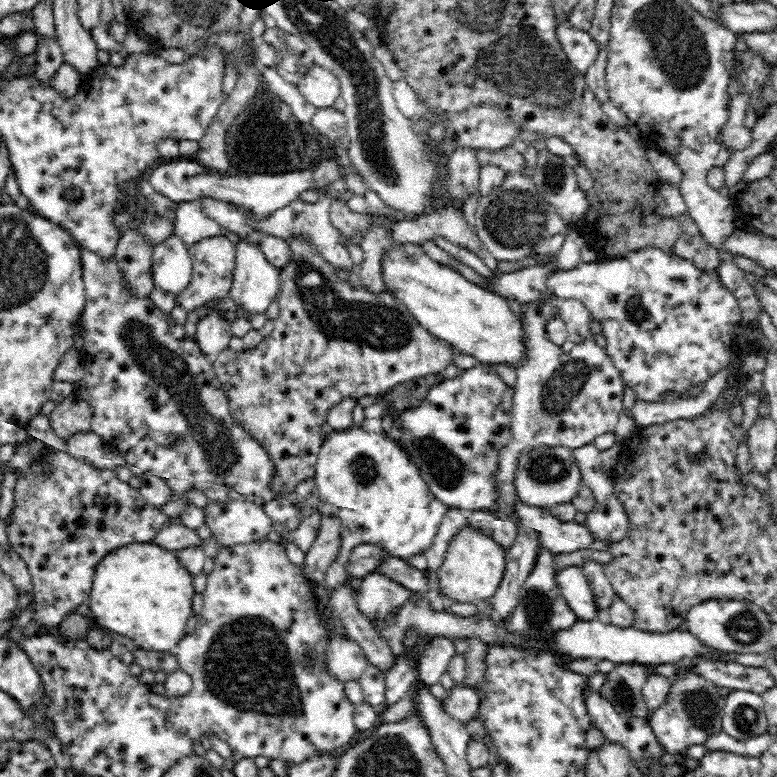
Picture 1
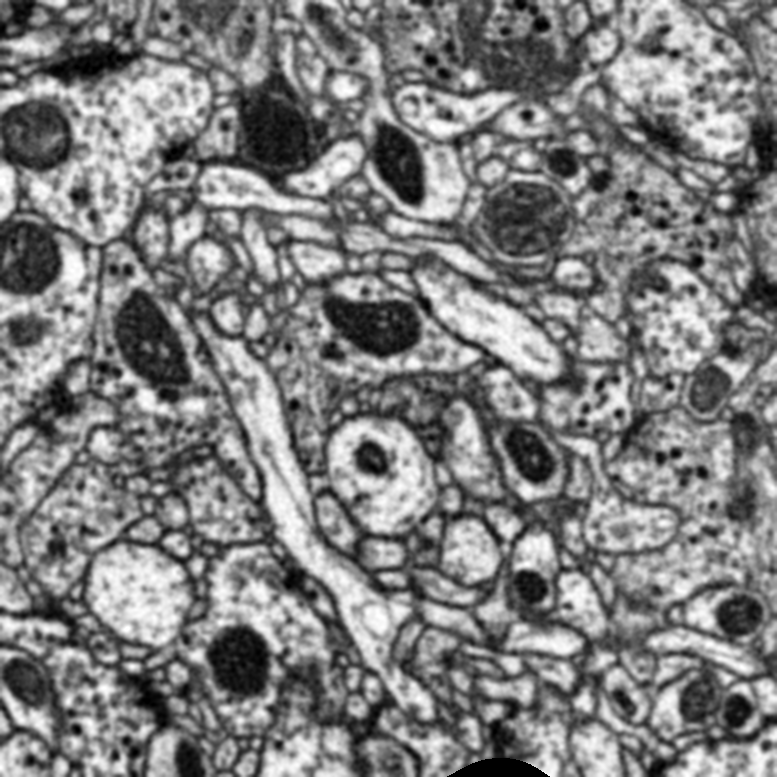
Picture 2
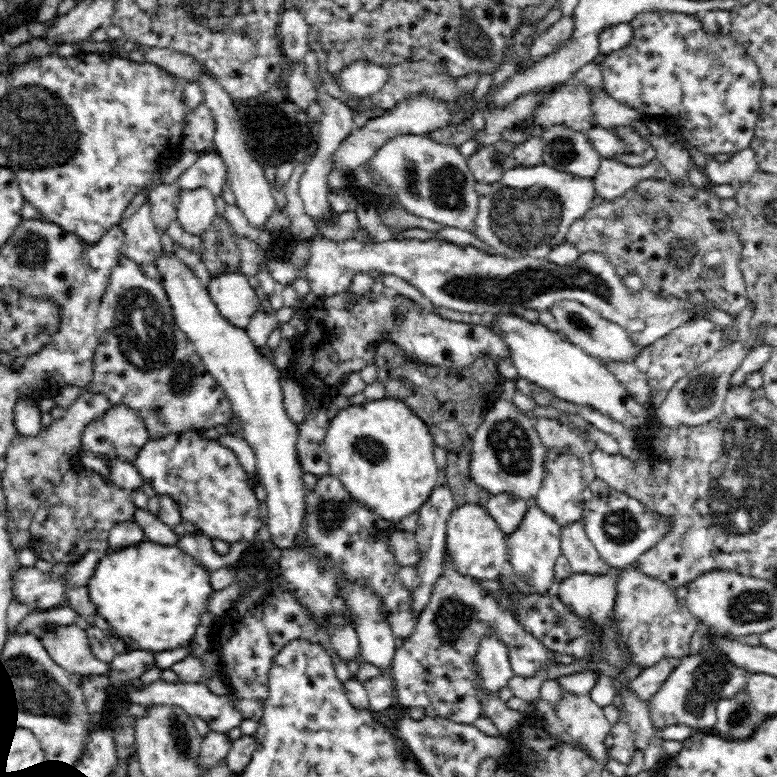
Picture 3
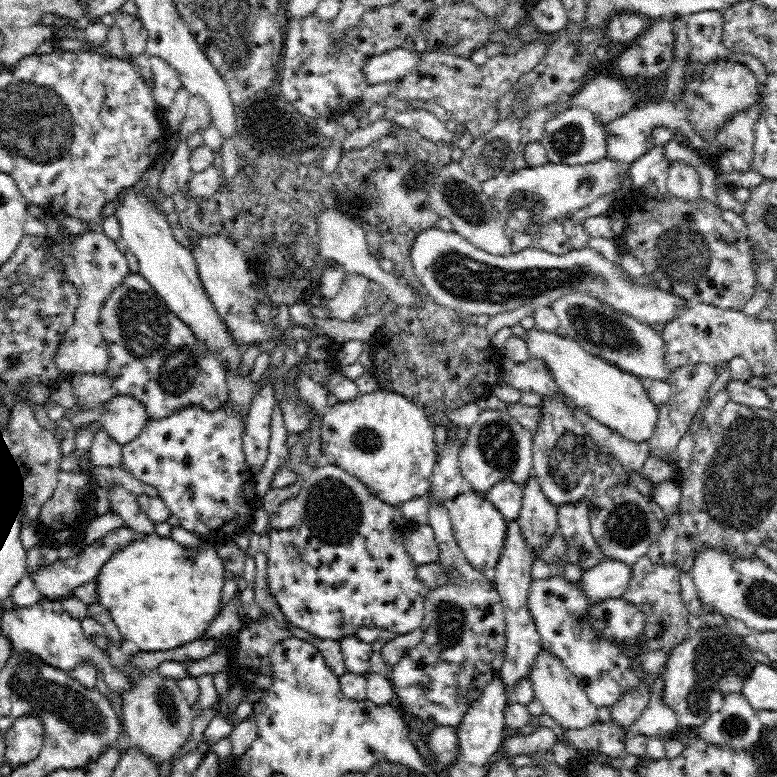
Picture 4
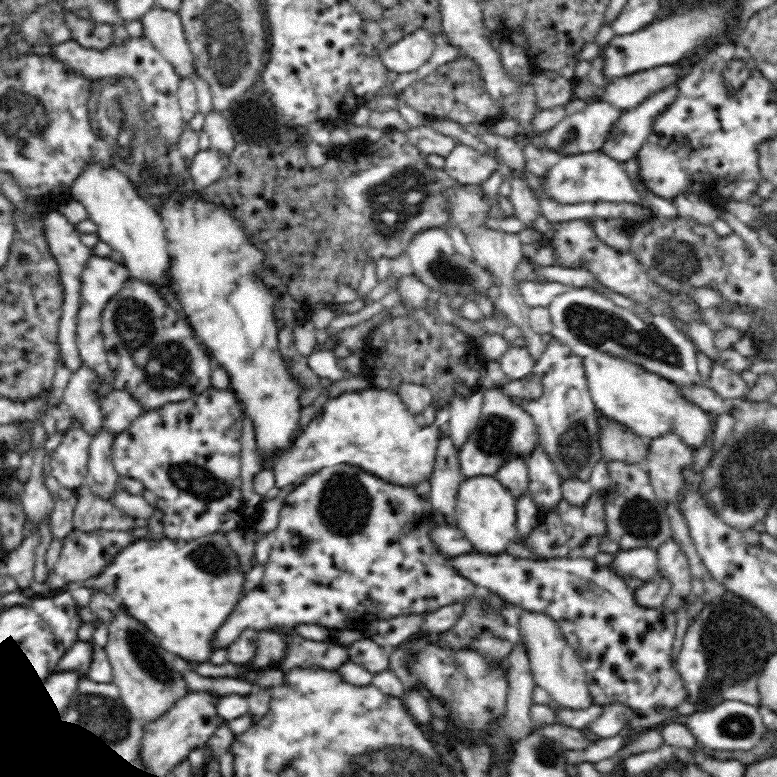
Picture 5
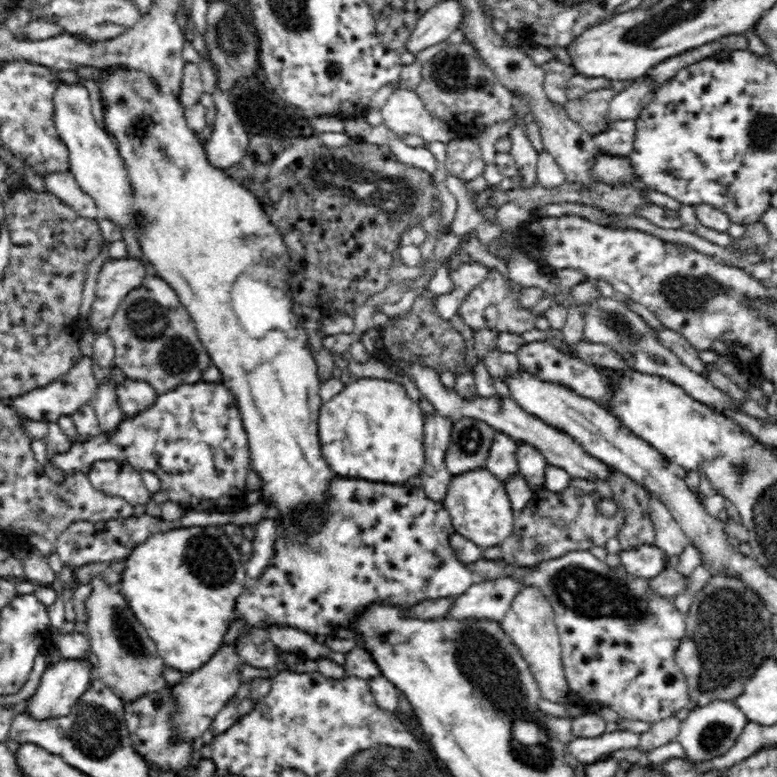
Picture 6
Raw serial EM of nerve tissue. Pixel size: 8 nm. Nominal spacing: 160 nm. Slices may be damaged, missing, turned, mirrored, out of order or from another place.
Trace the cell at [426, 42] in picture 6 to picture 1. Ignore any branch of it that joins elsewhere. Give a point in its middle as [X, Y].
[321, 88]

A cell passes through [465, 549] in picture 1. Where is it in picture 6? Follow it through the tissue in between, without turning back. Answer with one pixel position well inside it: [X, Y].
[486, 517]

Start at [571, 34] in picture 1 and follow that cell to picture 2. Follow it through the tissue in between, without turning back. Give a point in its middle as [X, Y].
[602, 43]

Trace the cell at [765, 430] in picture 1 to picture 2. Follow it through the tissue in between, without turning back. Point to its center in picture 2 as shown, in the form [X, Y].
[776, 411]

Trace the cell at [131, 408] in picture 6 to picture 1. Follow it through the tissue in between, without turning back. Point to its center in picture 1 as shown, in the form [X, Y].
[87, 449]

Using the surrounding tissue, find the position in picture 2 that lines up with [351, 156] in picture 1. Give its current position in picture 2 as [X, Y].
[360, 158]

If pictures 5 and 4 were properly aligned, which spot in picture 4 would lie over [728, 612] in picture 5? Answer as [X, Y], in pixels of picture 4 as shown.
[720, 616]

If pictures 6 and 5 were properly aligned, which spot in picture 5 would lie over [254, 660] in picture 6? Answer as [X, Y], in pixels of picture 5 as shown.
[262, 656]

